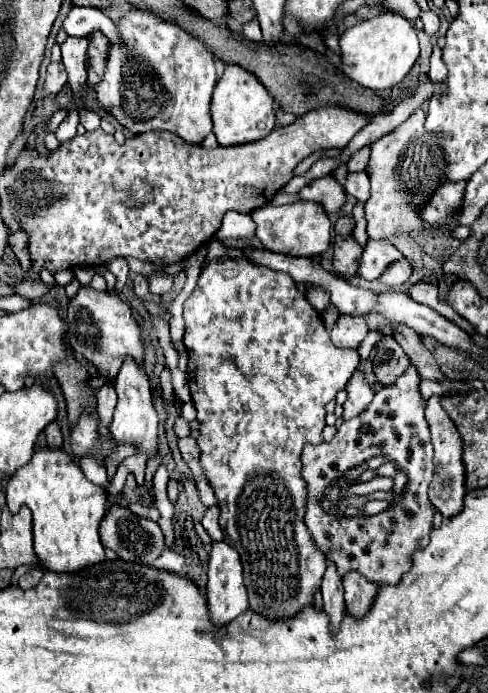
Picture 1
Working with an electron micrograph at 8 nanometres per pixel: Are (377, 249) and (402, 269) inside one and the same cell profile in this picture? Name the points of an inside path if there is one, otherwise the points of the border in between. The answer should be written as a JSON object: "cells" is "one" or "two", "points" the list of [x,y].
{"cells":"two","points":[[378,280],[382,276],[382,273],[391,264],[393,264],[393,262],[396,262],[397,260],[402,260],[404,257]]}

